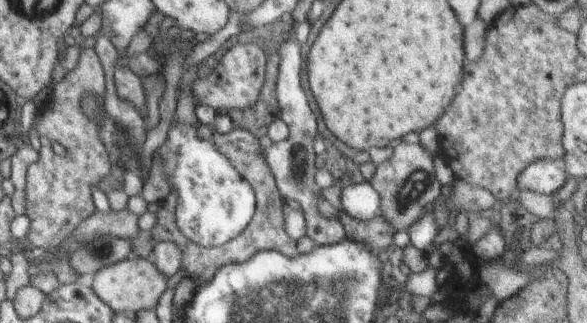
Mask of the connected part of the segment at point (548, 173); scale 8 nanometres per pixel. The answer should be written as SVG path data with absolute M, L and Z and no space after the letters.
M537 160L528 165L517 179L518 195L522 189L541 195L554 194L566 181L562 163L551 160Z

